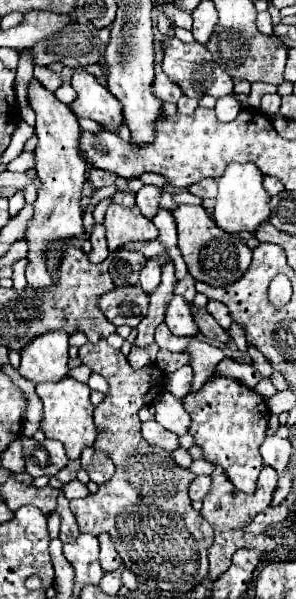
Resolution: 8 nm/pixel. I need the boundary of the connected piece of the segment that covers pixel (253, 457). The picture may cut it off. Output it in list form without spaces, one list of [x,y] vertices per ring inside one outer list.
[[[212,376],[210,380],[206,380],[200,392],[184,396],[182,404],[186,412],[192,416],[192,426],[188,432],[202,448],[204,460],[208,460],[214,466],[220,466],[238,490],[252,494],[256,490],[260,468],[264,466],[262,456],[258,452],[268,426],[268,406],[264,398],[256,394],[252,388],[232,378]]]

